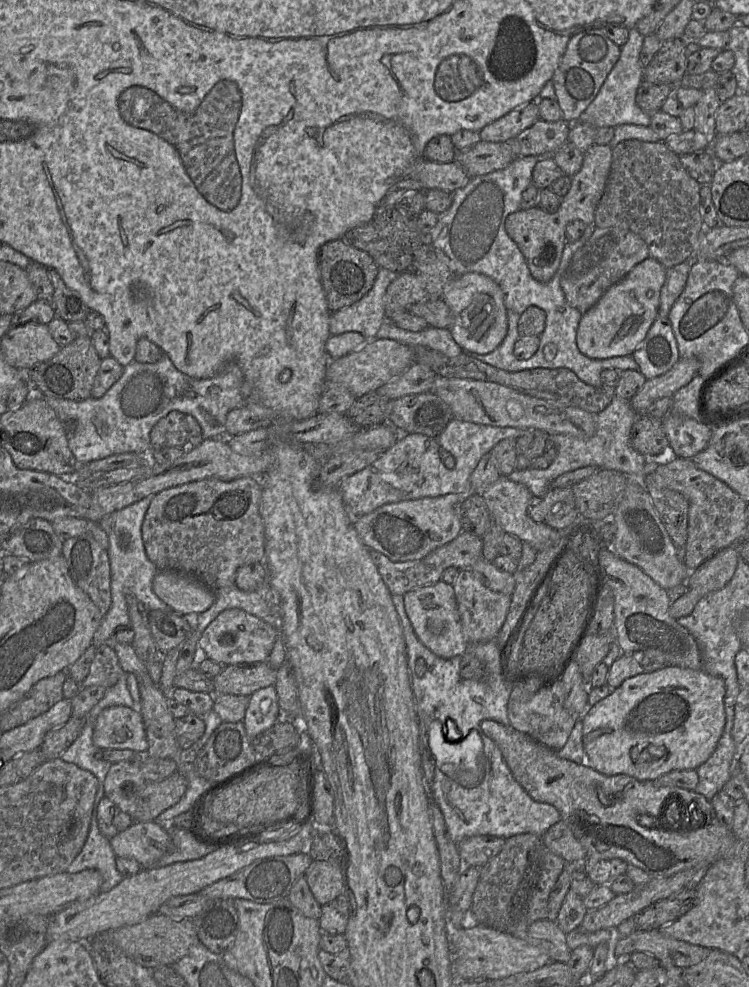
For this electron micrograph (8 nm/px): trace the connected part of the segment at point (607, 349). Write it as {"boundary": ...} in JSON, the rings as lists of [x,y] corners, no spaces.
{"boundary":[[[648,257],[608,288],[582,315],[576,336],[579,350],[590,358],[598,359],[632,355],[658,316],[660,292],[667,271],[655,258]]]}

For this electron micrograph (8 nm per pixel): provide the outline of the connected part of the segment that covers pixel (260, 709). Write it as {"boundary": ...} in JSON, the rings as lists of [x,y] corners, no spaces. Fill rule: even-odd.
{"boundary":[[[274,685],[249,696],[242,723],[250,740],[272,727],[279,719],[280,707]]]}

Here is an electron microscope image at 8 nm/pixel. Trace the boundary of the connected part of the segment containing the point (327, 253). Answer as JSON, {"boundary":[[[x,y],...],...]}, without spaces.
{"boundary":[[[341,238],[321,246],[318,251],[318,266],[331,313],[360,300],[372,288],[379,271],[368,253],[347,244]]]}

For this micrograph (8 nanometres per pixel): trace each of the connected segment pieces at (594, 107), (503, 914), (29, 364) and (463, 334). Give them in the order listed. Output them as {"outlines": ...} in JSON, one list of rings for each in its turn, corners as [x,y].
{"outlines":[[[[636,27],[629,29],[629,38],[621,47],[618,61],[606,77],[594,100],[579,115],[576,122],[589,123],[596,128],[605,126],[615,128],[622,124],[650,126],[651,114],[642,110],[636,103],[638,87],[644,81],[644,67],[640,59],[644,37]]],[[[523,833],[506,839],[500,853],[481,868],[471,906],[474,922],[511,933],[547,919],[550,893],[566,864],[563,858],[548,849],[542,836]]],[[[27,322],[12,326],[1,340],[5,361],[19,370],[30,370],[52,358],[60,348],[48,326],[41,323]]],[[[476,272],[456,275],[444,287],[442,299],[452,313],[450,332],[465,352],[487,354],[504,340],[507,333],[507,308],[504,294],[492,278]]]]}

